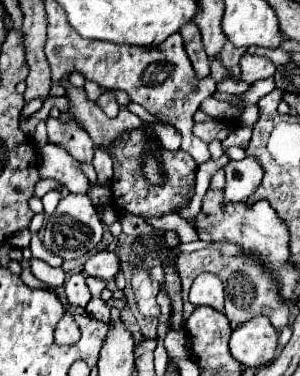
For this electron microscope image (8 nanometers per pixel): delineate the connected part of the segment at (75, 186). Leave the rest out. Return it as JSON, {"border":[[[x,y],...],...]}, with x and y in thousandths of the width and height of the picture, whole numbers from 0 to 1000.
{"border":[[[153,383],[127,399],[127,463],[133,473],[173,473],[187,484],[207,484],[233,511],[287,516],[293,505],[293,473],[267,452],[267,431],[247,431],[207,388]]]}

